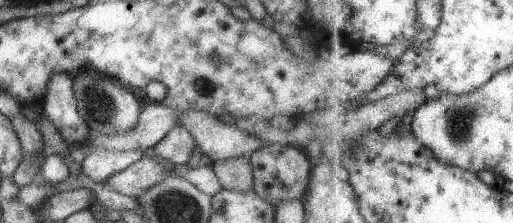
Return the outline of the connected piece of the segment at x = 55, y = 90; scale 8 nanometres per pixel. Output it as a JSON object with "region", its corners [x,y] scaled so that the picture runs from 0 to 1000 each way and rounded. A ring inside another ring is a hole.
{"region":[[[101,327],[82,453],[84,511],[101,543],[135,659],[156,659],[177,587],[152,507],[140,372],[138,332]]]}

